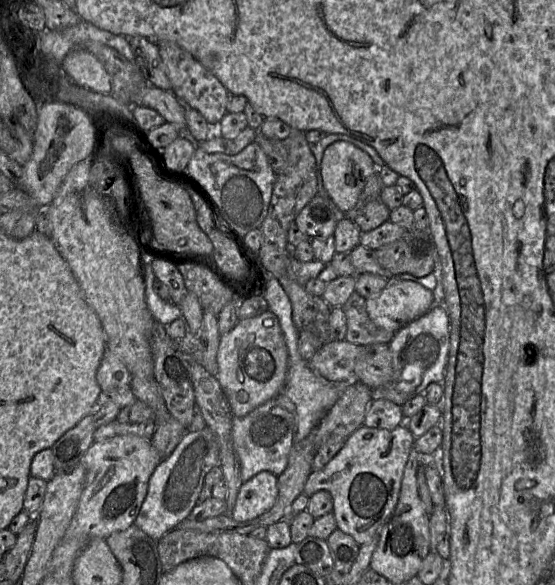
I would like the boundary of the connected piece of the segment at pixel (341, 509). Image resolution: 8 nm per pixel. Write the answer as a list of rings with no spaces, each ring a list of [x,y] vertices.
[[[406,423],[394,429],[381,429],[361,426],[345,439],[344,445],[335,457],[321,470],[313,470],[307,478],[303,493],[310,497],[315,492],[327,490],[333,498],[332,513],[337,529],[352,536],[359,545],[365,545],[379,534],[388,521],[398,502],[403,472],[415,437]]]

